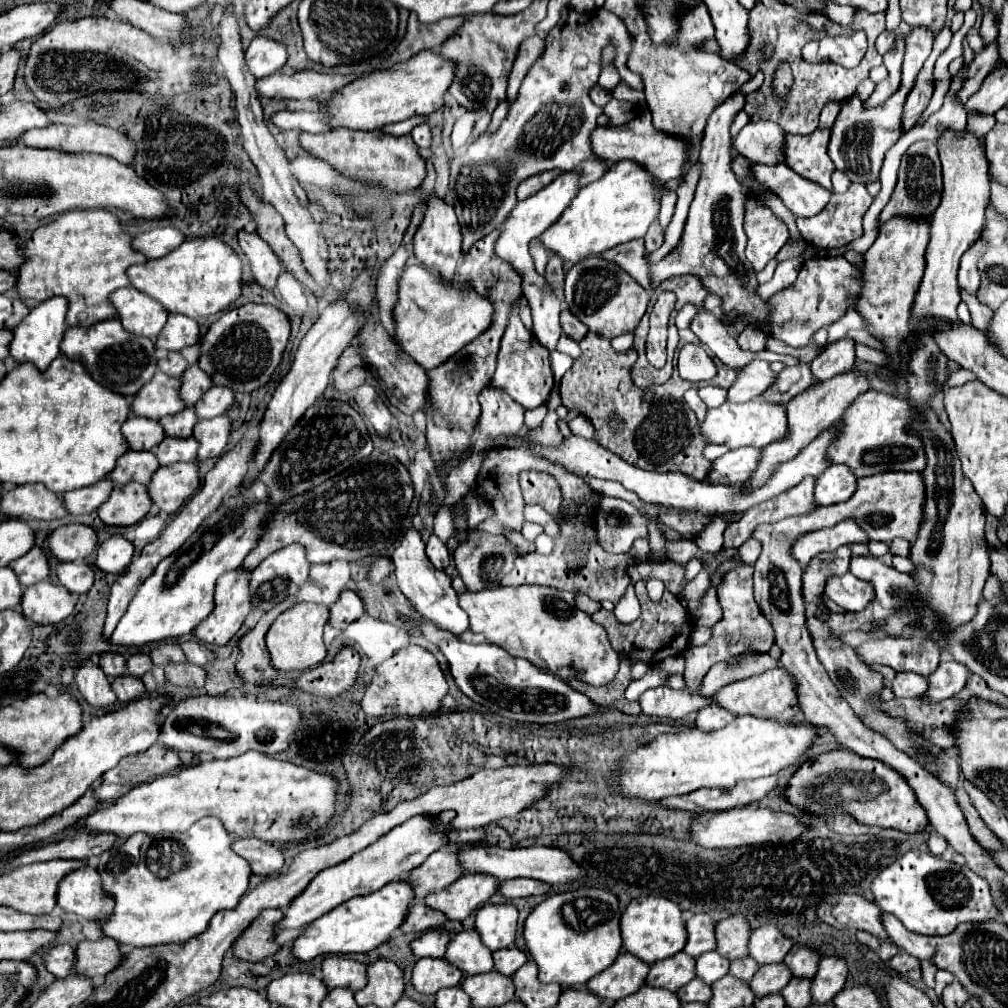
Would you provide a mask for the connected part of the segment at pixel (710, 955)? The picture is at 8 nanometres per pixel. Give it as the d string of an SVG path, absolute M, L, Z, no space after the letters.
M708 951L696 959L694 971L700 981L704 981L706 985L712 985L714 981L722 979L728 973L728 965L730 963L724 957L720 957L716 951Z

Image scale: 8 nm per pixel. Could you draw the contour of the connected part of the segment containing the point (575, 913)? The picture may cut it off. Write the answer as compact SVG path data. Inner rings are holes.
M580 887L576 891L550 895L524 921L526 953L538 965L538 981L574 987L584 985L590 977L604 971L614 963L622 947L618 921L618 899L604 889Z

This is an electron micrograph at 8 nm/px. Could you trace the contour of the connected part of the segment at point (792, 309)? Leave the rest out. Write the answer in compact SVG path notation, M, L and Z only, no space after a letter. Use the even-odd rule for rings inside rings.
M820 257L808 259L792 287L786 287L768 299L772 305L772 317L764 321L764 335L774 337L790 347L804 347L820 327L828 327L838 321L862 293L862 271L850 265L844 257Z

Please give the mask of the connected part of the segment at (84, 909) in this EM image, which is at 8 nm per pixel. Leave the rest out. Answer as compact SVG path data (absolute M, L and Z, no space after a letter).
M90 861L86 867L66 875L58 887L58 905L88 921L96 921L100 913L112 913L112 901L100 889L100 873Z

